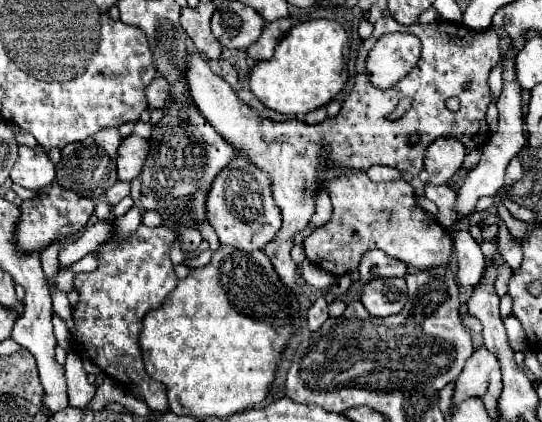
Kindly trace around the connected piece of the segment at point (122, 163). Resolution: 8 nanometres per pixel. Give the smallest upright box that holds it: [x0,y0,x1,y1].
[117,135,149,181]

